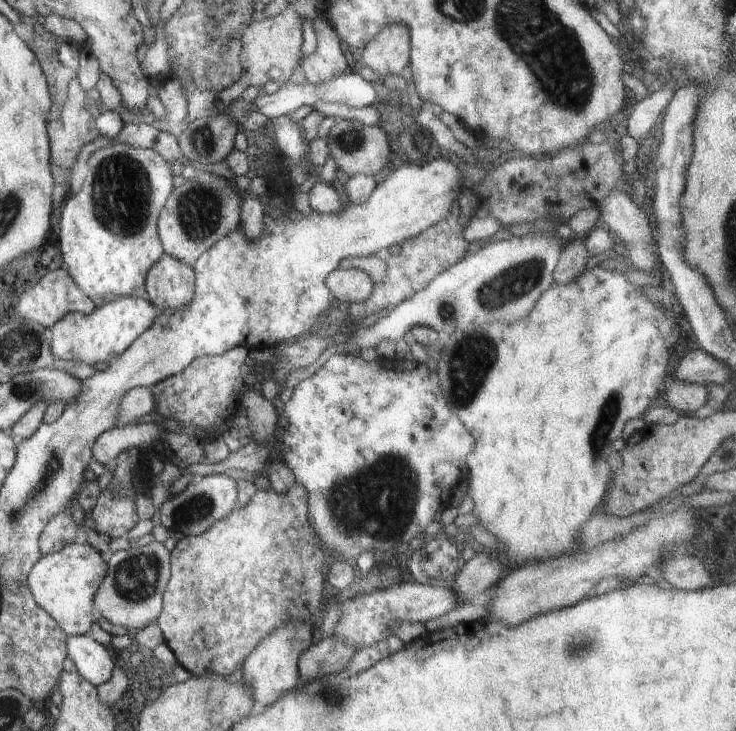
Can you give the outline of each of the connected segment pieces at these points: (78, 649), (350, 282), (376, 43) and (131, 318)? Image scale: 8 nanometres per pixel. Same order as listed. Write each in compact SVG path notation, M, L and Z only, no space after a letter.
M70 635L67 640L68 654L77 671L92 683L100 686L110 680L115 667L104 645L88 635Z
M336 269L325 281L333 302L345 307L363 303L371 295L374 286L371 276L359 269Z
M397 23L385 27L380 31L380 34L374 40L371 40L362 50L359 52L356 58L362 66L368 66L376 72L382 78L396 74L399 78L401 72L409 65L409 52L410 52L410 36L408 36L408 30L404 30L404 26L398 26Z
M139 298L114 300L95 307L89 315L68 314L50 328L51 353L58 361L76 361L92 366L96 362L112 362L155 323L157 316L158 310L152 302Z

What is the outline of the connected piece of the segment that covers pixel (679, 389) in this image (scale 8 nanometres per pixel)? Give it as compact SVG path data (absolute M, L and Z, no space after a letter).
M676 380L662 392L668 397L673 410L680 414L693 414L710 398L710 390L706 386Z

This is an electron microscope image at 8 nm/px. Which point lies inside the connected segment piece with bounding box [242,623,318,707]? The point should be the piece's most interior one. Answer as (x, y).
(272, 671)

